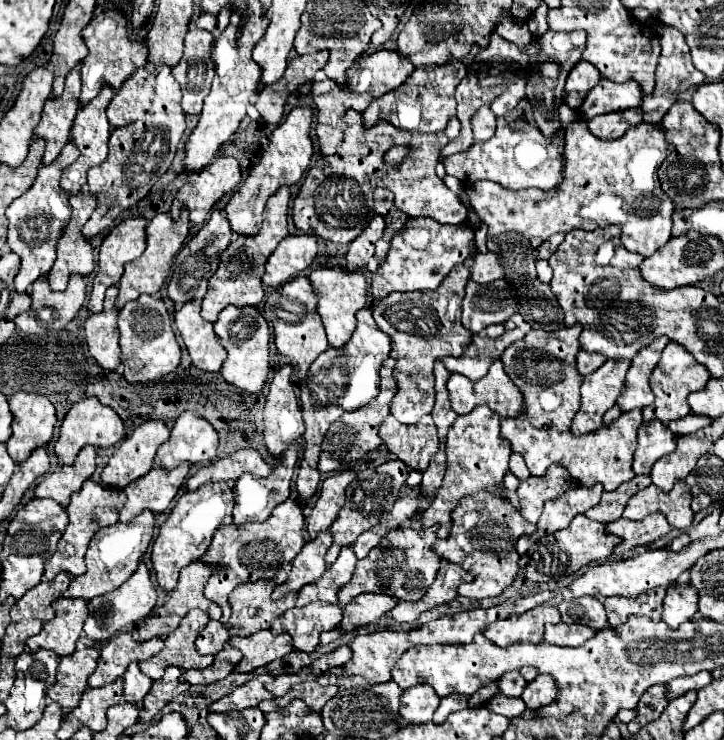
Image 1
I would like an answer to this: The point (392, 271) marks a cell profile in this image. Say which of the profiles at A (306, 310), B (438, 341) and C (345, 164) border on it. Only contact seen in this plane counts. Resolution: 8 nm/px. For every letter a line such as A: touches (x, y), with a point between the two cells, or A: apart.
A: apart
B: touches (422, 290)
C: touches (437, 221)

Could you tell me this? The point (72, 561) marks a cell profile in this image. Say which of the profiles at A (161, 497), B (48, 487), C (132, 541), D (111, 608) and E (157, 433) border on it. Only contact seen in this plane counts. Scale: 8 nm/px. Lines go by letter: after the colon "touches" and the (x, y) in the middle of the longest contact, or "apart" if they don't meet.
A: touches (123, 505)
B: touches (73, 493)
C: touches (88, 546)
D: apart
E: touches (112, 487)

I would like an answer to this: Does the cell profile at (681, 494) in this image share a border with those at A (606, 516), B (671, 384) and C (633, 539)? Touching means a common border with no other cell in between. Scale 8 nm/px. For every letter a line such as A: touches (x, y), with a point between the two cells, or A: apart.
A: touches (641, 489)
B: apart
C: touches (665, 518)

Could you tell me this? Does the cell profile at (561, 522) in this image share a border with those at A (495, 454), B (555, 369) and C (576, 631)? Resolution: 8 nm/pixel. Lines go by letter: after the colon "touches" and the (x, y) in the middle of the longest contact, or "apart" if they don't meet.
A: apart
B: touches (593, 485)
C: apart

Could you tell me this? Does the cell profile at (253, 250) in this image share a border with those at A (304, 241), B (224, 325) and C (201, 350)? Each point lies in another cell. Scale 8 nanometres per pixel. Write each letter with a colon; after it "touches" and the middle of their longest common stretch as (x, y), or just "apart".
A: touches (266, 260)
B: touches (232, 305)
C: touches (203, 317)

